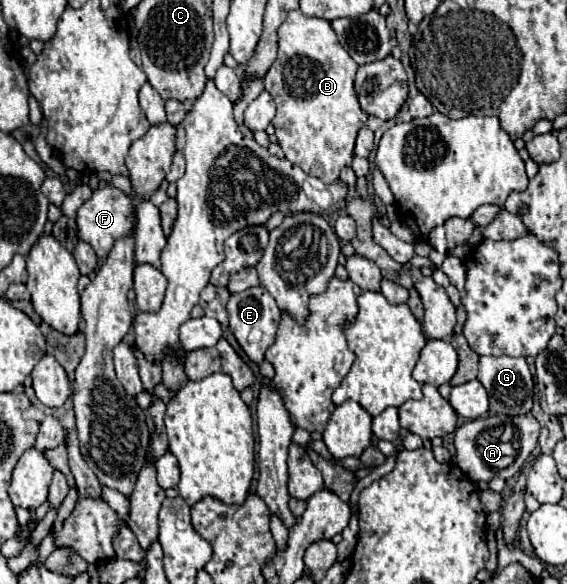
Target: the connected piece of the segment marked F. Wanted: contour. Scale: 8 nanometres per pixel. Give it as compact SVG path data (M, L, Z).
M107 185L105 189L93 191L93 195L77 211L79 239L89 243L97 257L105 259L109 255L115 239L119 239L119 237L123 237L125 233L131 231L133 219L129 217L129 213L131 213L131 199L123 191L115 189L113 185Z

